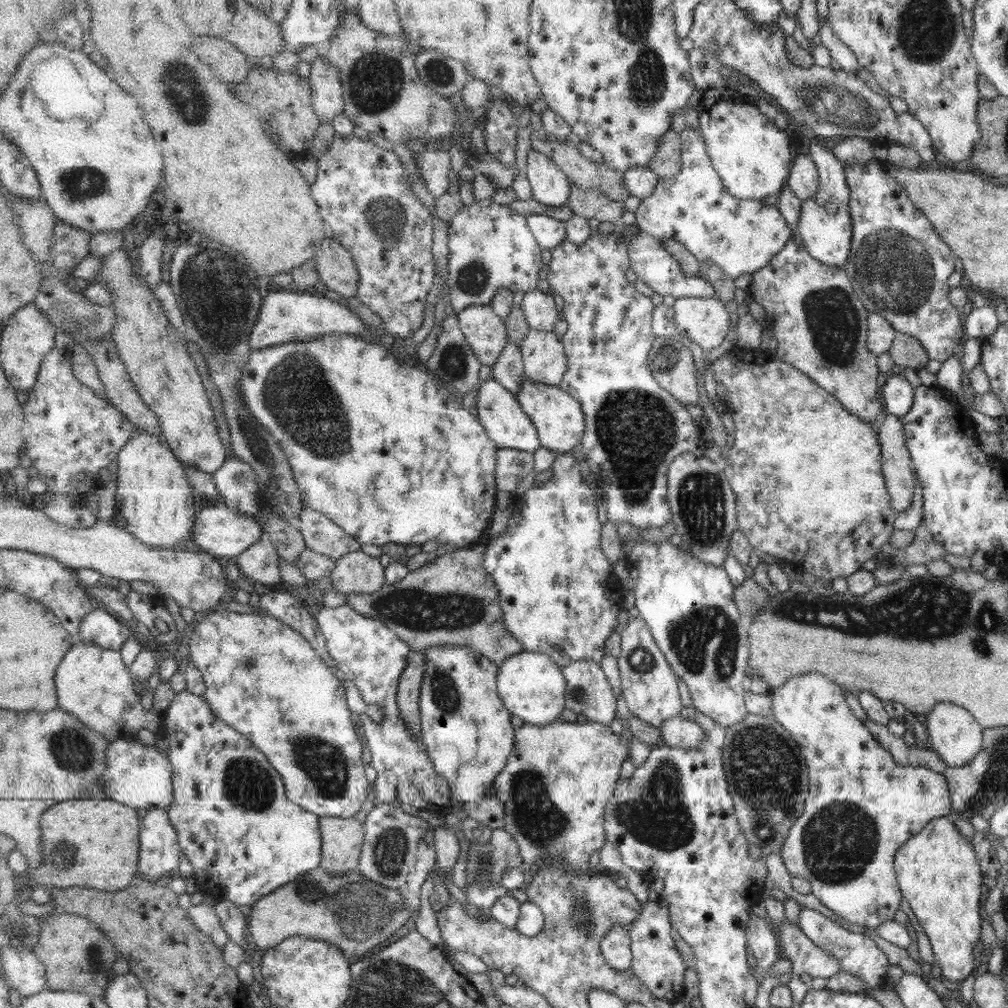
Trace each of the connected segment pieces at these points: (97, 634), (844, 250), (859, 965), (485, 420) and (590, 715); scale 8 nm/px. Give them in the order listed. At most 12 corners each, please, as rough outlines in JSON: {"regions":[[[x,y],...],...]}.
{"regions":[[[100,607],[85,616],[81,642],[119,651],[129,623]],[[808,144],[819,188],[801,201],[807,254],[842,268],[851,243],[843,166]],[[804,907],[797,926],[866,988],[890,965],[864,934]],[[494,378],[476,410],[499,449],[534,453],[538,428],[516,394]],[[599,663],[562,670],[568,710],[606,725],[619,718],[617,697]]]}

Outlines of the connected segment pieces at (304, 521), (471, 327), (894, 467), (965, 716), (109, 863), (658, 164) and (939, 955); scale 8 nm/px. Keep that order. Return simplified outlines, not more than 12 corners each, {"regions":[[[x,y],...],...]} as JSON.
{"regions":[[[307,506],[297,527],[306,546],[334,561],[361,543]],[[490,305],[459,312],[460,327],[483,365],[510,342]],[[885,414],[876,433],[890,507],[909,506],[913,475],[901,417]],[[955,704],[925,718],[929,744],[946,766],[967,764],[984,728]],[[115,800],[43,816],[43,860],[25,879],[54,891],[126,889],[141,820]],[[680,135],[662,136],[649,168],[658,178],[677,176],[683,168]],[[948,817],[900,844],[903,900],[953,989],[974,972],[981,871]]]}

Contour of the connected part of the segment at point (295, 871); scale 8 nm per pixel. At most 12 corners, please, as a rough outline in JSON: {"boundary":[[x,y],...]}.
{"boundary":[[205,696],[164,712],[197,886],[252,906],[322,866],[320,816]]}

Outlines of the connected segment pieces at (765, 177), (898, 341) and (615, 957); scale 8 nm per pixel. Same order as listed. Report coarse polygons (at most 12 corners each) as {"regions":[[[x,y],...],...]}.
{"regions":[[[725,84],[699,123],[731,196],[780,192],[789,139]],[[896,332],[886,350],[894,364],[917,370],[929,359],[912,336]],[[618,926],[602,940],[601,949],[613,968],[632,968],[629,927]]]}

